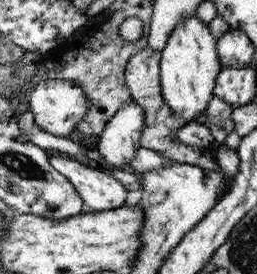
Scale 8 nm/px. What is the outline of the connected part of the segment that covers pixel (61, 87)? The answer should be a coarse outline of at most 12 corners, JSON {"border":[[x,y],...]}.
{"border":[[41,80],[29,111],[48,134],[72,137],[91,107],[71,80]]}

